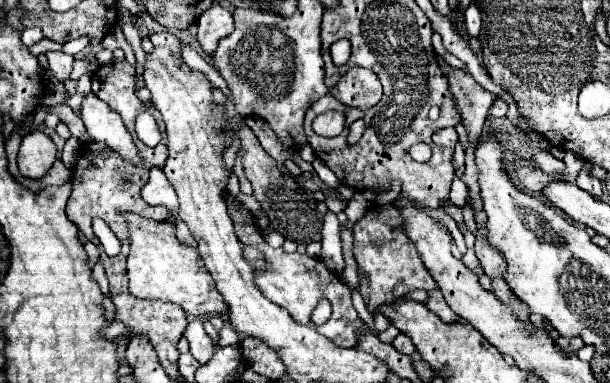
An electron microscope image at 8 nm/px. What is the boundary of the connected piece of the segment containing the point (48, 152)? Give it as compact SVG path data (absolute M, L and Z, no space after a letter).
M39 130L27 134L21 142L19 156L17 156L21 176L43 178L55 162L55 152L57 152L55 144L47 134Z

